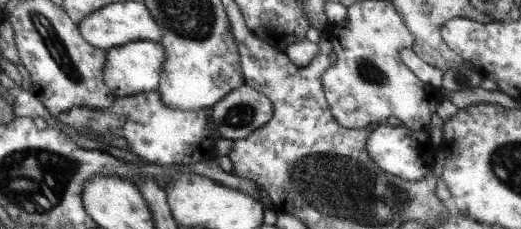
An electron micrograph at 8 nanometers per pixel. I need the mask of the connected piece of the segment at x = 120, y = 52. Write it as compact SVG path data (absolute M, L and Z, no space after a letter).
M141 40L115 46L108 49L108 61L104 67L104 81L112 89L116 97L135 96L158 90L160 74L163 73L164 62L168 54L159 43L151 40Z

